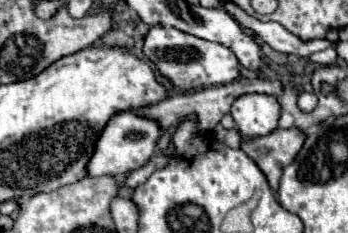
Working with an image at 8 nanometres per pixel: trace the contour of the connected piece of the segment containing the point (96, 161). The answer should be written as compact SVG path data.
M132 112L114 114L106 122L104 130L100 132L100 136L94 144L94 152L86 164L88 176L116 176L116 174L128 174L132 170L140 168L154 154L158 136L160 136L160 128L156 122L140 118Z

